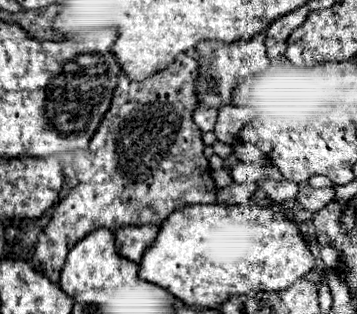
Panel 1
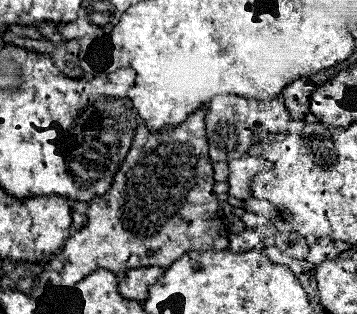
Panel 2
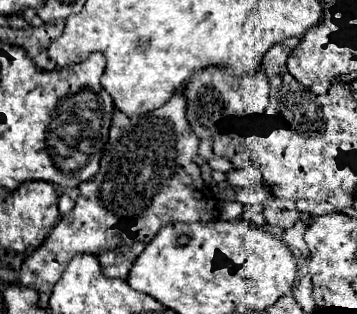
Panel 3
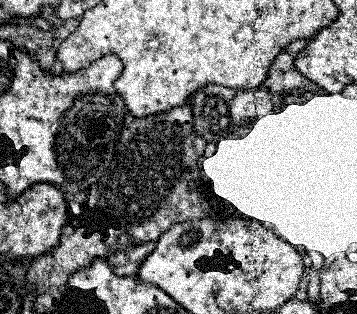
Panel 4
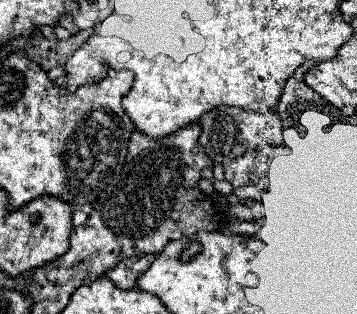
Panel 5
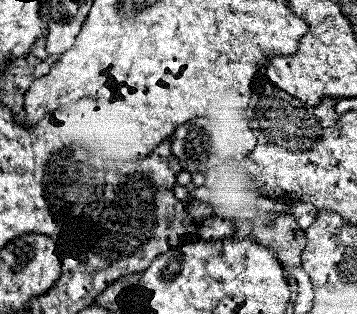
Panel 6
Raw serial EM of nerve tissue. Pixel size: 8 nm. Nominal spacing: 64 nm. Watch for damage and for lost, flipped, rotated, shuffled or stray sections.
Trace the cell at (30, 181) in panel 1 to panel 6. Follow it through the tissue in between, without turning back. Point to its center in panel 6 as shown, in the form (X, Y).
(30, 266)

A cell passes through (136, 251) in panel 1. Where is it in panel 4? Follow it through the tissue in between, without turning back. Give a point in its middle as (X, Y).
(126, 263)

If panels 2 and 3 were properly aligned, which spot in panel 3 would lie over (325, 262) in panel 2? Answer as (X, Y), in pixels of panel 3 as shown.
(314, 227)

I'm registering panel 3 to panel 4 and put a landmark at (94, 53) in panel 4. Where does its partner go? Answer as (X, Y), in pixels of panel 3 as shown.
(80, 58)

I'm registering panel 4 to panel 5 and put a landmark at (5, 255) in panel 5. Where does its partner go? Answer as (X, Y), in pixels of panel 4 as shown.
(2, 251)

